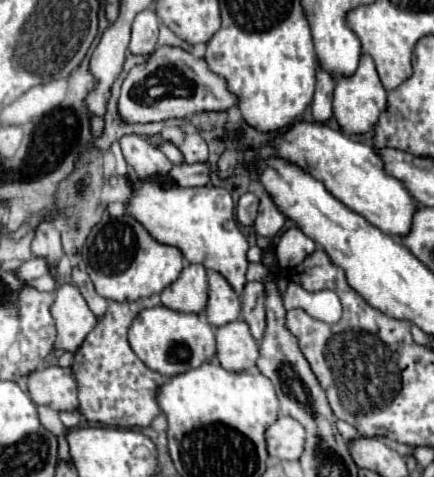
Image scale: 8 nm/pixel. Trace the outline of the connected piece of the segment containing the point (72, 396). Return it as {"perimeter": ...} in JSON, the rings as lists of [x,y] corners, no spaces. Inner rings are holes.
{"perimeter":[[[47,366],[43,370],[35,370],[29,374],[27,386],[35,404],[45,404],[55,412],[79,410],[77,382],[71,368]]]}

